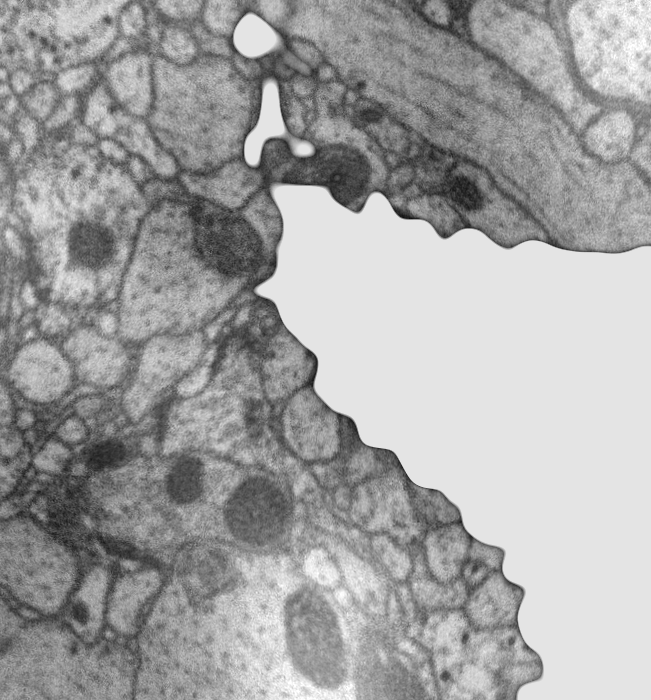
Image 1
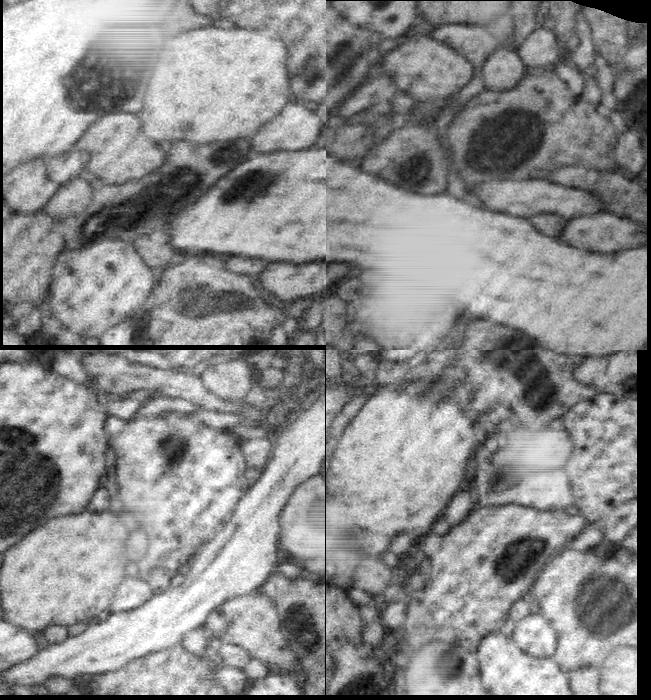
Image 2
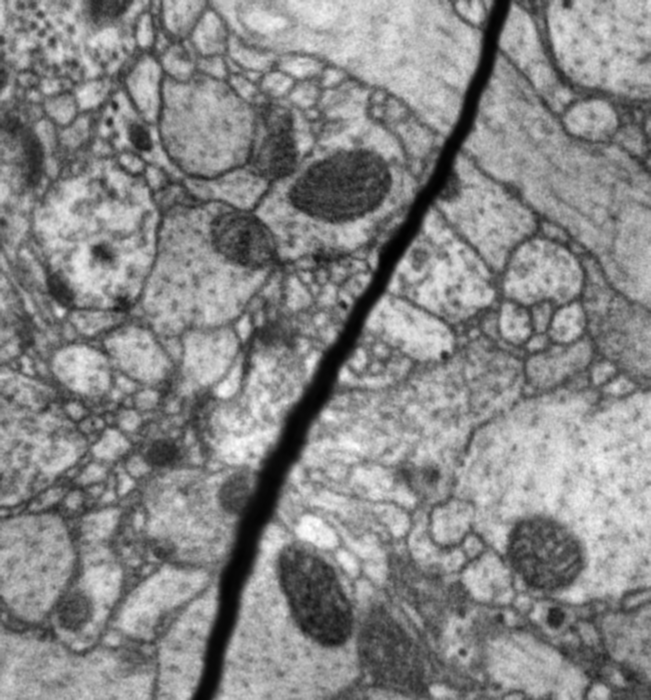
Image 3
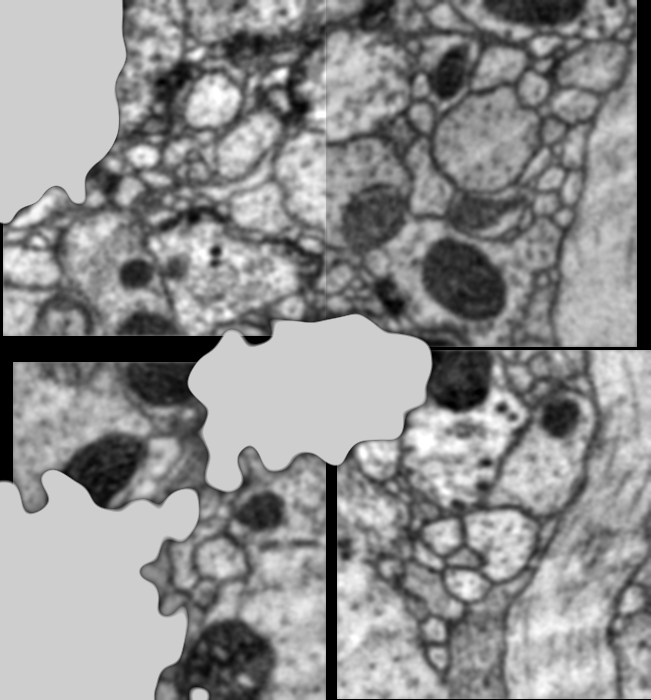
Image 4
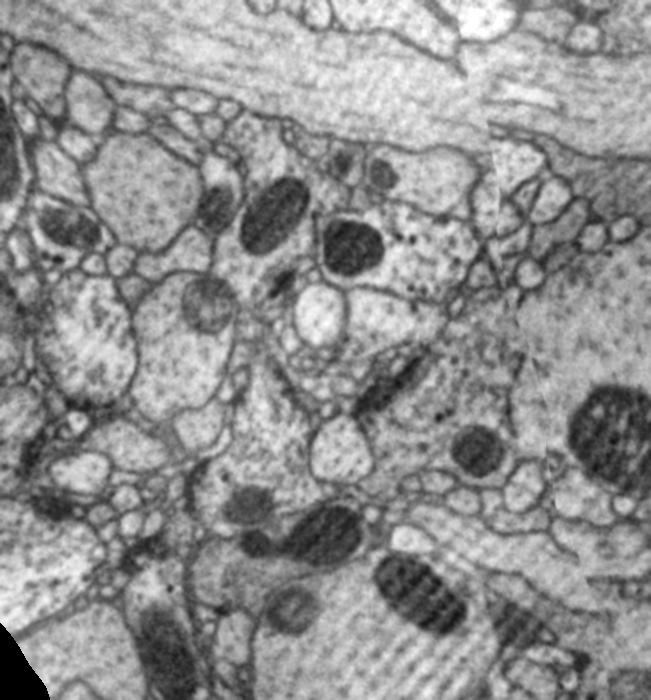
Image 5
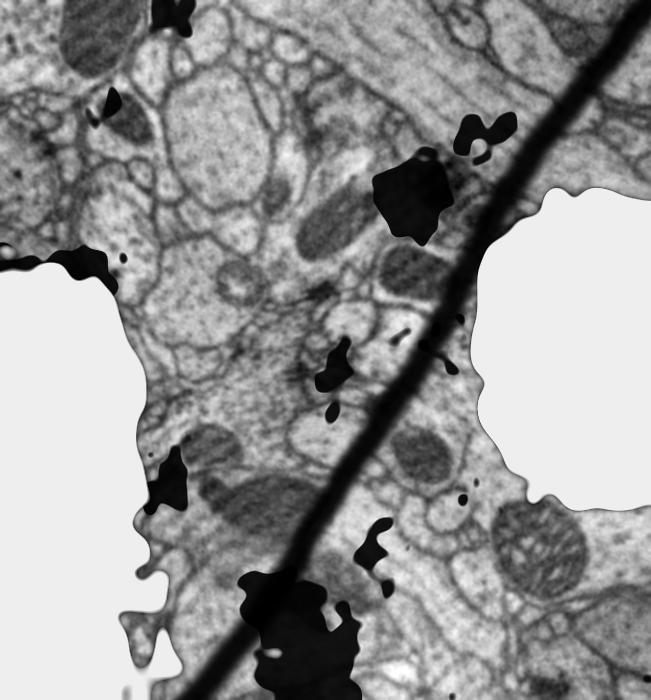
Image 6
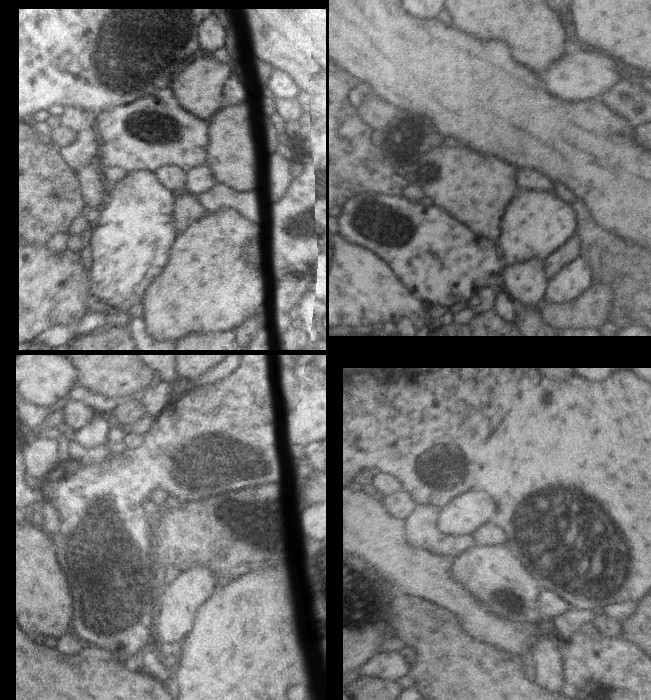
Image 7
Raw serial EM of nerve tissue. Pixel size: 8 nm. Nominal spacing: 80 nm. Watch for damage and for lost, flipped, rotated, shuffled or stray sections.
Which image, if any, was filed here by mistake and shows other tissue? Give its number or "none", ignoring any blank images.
2

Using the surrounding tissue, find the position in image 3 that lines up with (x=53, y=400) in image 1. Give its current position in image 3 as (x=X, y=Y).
(x=108, y=394)

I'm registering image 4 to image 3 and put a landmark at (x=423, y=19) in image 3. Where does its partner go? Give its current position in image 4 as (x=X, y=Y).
(x=632, y=275)

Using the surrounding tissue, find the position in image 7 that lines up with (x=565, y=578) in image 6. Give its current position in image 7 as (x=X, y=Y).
(x=609, y=576)

